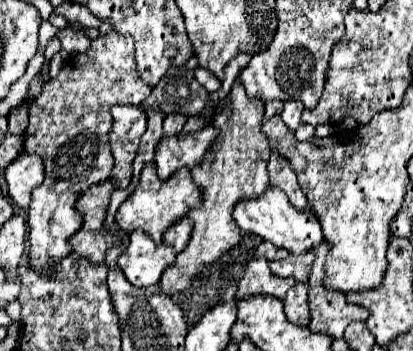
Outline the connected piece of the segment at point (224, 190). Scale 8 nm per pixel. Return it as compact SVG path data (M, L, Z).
M235 82L229 94L227 108L213 116L213 126L219 128L219 136L215 138L211 150L207 152L201 166L191 170L193 182L201 188L203 200L199 208L191 208L187 216L195 222L193 234L183 252L177 254L177 260L167 272L161 276L163 294L183 294L191 288L197 274L201 274L213 260L219 260L227 250L231 250L241 240L241 230L233 220L233 208L237 202L247 198L259 198L269 188L267 160L269 160L269 144L261 132L263 126L263 102L249 98L245 88Z

